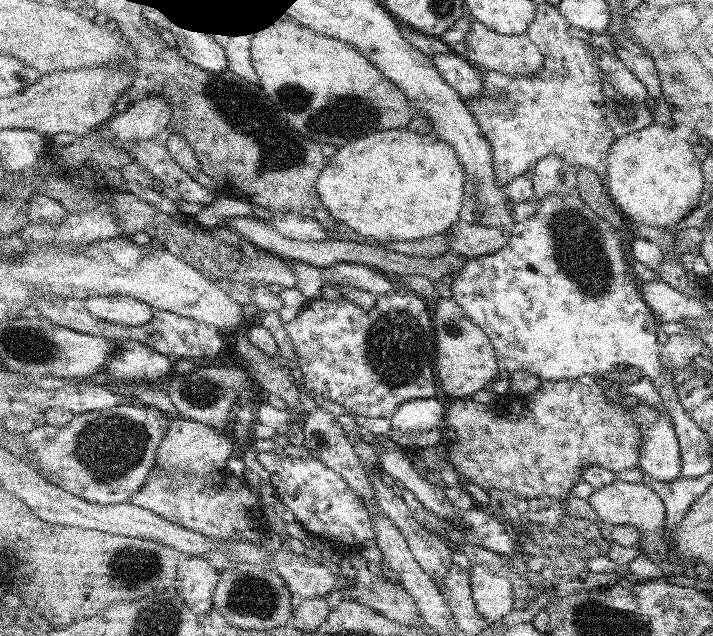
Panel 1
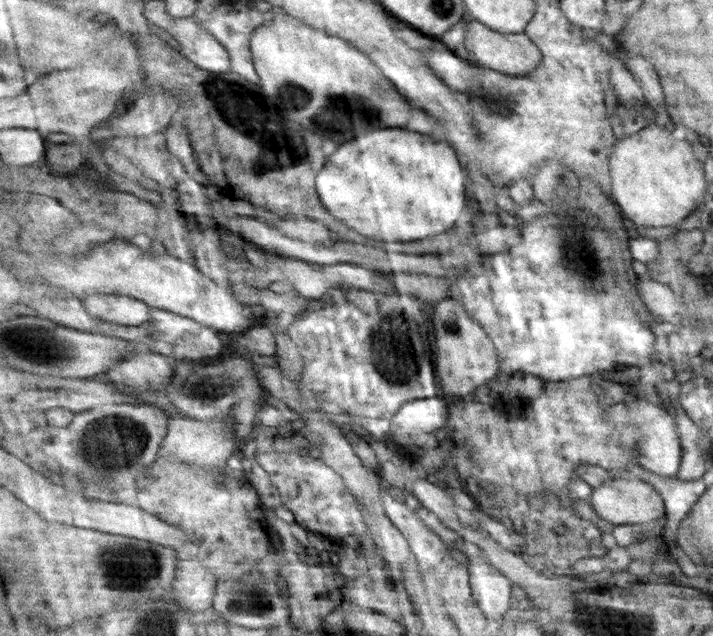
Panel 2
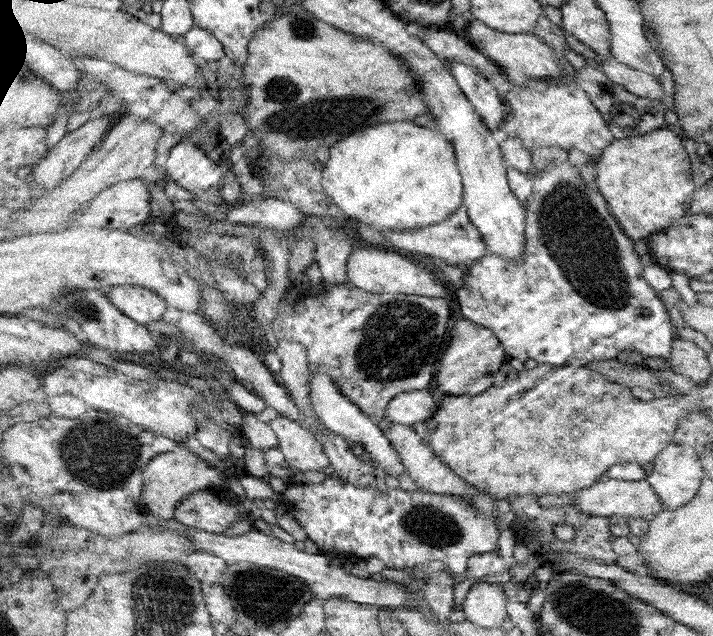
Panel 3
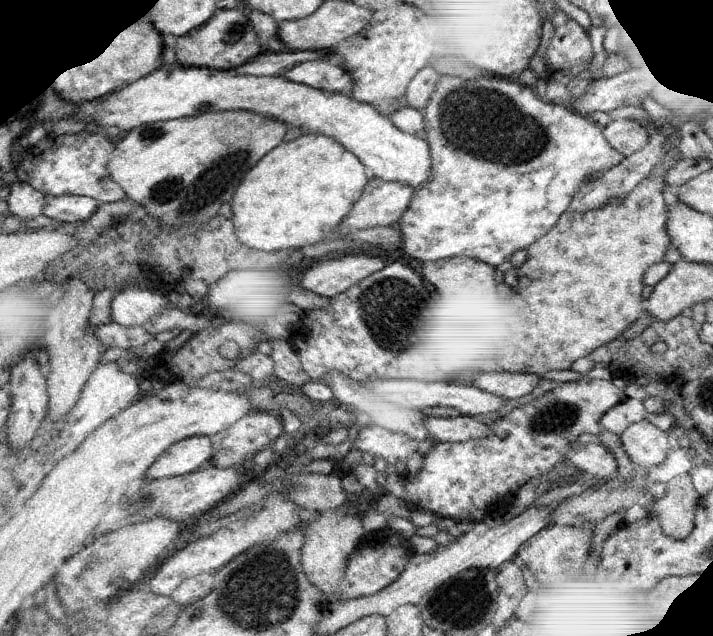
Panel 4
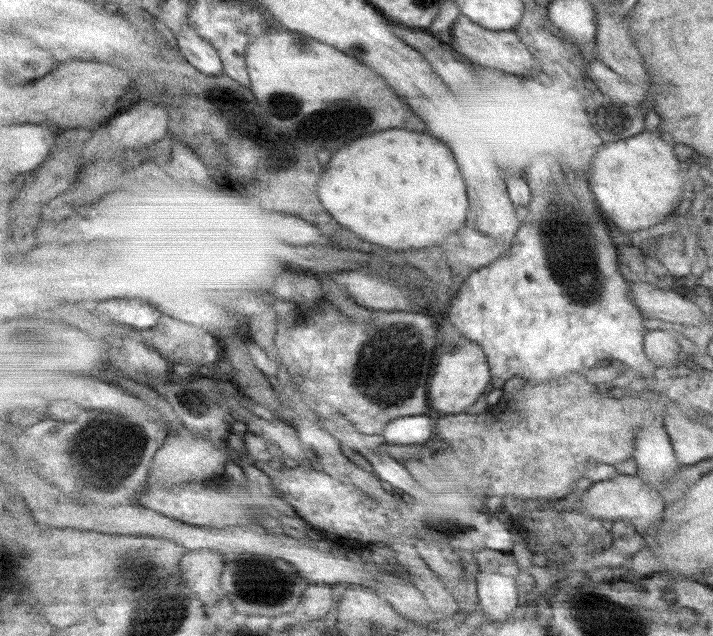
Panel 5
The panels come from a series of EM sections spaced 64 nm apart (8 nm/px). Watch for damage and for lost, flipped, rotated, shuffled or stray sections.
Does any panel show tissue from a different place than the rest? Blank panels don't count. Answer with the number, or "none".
none

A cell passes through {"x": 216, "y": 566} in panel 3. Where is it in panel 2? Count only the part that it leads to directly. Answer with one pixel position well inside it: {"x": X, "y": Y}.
{"x": 194, "y": 589}

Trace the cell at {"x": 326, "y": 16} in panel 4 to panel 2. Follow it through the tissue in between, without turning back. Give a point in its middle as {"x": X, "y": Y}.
{"x": 514, "y": 54}

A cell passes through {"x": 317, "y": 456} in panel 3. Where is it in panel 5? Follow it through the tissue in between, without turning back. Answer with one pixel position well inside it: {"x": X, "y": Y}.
{"x": 280, "y": 431}

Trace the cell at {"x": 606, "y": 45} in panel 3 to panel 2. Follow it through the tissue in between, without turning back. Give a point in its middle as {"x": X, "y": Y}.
{"x": 585, "y": 6}

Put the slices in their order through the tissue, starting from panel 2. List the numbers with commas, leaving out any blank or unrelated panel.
2, 1, 5, 4, 3

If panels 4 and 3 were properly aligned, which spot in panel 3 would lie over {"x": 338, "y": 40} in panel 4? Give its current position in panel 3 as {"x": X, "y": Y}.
{"x": 509, "y": 68}

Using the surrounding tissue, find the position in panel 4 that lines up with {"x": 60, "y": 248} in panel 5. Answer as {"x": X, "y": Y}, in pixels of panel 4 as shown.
{"x": 70, "y": 461}

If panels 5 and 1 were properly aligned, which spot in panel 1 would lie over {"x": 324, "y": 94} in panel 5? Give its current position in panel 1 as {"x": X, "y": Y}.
{"x": 335, "y": 91}

